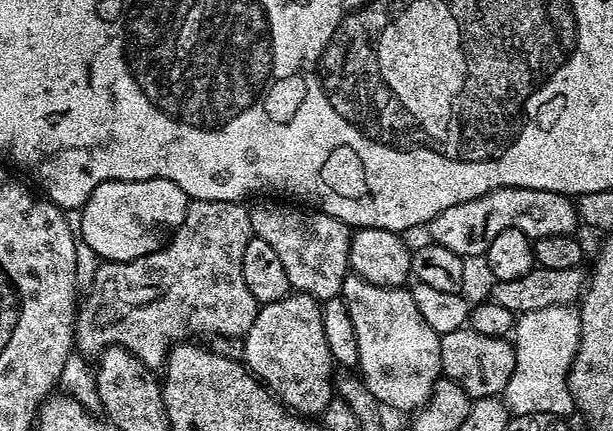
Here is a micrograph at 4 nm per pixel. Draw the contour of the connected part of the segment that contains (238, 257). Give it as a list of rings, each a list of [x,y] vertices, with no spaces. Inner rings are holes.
[[[191,200],[186,207],[184,215],[184,223],[180,223],[180,227],[170,240],[166,242],[162,248],[157,249],[155,253],[144,255],[140,259],[132,259],[131,261],[108,261],[99,264],[98,270],[94,272],[94,282],[88,287],[87,295],[81,302],[80,308],[76,314],[74,322],[74,344],[77,352],[83,355],[101,355],[109,345],[119,345],[128,350],[129,353],[136,354],[137,357],[145,363],[145,365],[155,371],[161,370],[166,364],[166,354],[170,352],[175,343],[186,343],[191,339],[202,339],[205,333],[215,333],[218,337],[238,337],[245,338],[246,333],[252,327],[252,323],[256,319],[259,311],[259,303],[256,299],[252,299],[252,291],[248,291],[248,286],[244,284],[244,247],[248,247],[252,236],[250,227],[250,209],[245,204],[237,201],[196,201]]]

